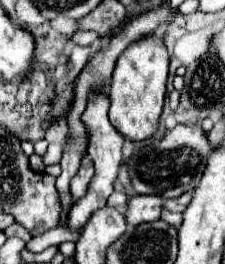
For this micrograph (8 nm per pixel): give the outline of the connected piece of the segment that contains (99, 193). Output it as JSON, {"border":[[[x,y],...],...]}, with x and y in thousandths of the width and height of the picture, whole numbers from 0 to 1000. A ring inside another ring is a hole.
{"border":[[[409,356],[409,371],[391,379],[391,409],[364,439],[391,500],[400,500],[400,545],[391,545],[391,591],[409,598],[418,614],[418,636],[427,636],[427,659],[409,674],[409,689],[391,697],[391,727],[382,742],[347,750],[311,795],[302,795],[302,833],[293,833],[293,864],[302,871],[356,871],[373,856],[373,841],[391,841],[400,811],[436,788],[453,788],[480,758],[480,742],[507,727],[498,712],[498,689],[507,674],[524,667],[524,636],[533,636],[533,614],[542,614],[542,545],[551,545],[551,523],[516,500],[516,485],[489,470],[480,455],[480,402],[489,402],[489,379],[471,356]]]}

